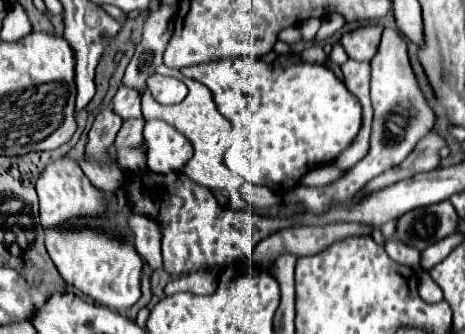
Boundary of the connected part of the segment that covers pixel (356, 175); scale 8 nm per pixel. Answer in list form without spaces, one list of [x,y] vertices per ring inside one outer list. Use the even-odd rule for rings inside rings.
[[[384,29],[380,47],[376,55],[372,57],[372,107],[374,107],[374,125],[370,133],[370,153],[358,165],[346,171],[346,177],[340,177],[334,181],[334,185],[326,185],[326,189],[310,189],[306,185],[296,185],[286,193],[286,201],[294,203],[304,203],[306,209],[314,213],[322,213],[328,209],[332,203],[342,203],[350,199],[354,193],[364,189],[364,185],[384,173],[386,169],[392,169],[394,165],[400,165],[414,149],[414,145],[432,131],[436,123],[436,115],[428,101],[422,95],[422,89],[418,85],[418,79],[412,71],[410,59],[408,59],[408,45],[404,37],[396,29]],[[396,115],[408,115],[408,117],[396,117]],[[402,119],[402,121],[400,121]],[[404,123],[404,127],[400,125]]]

